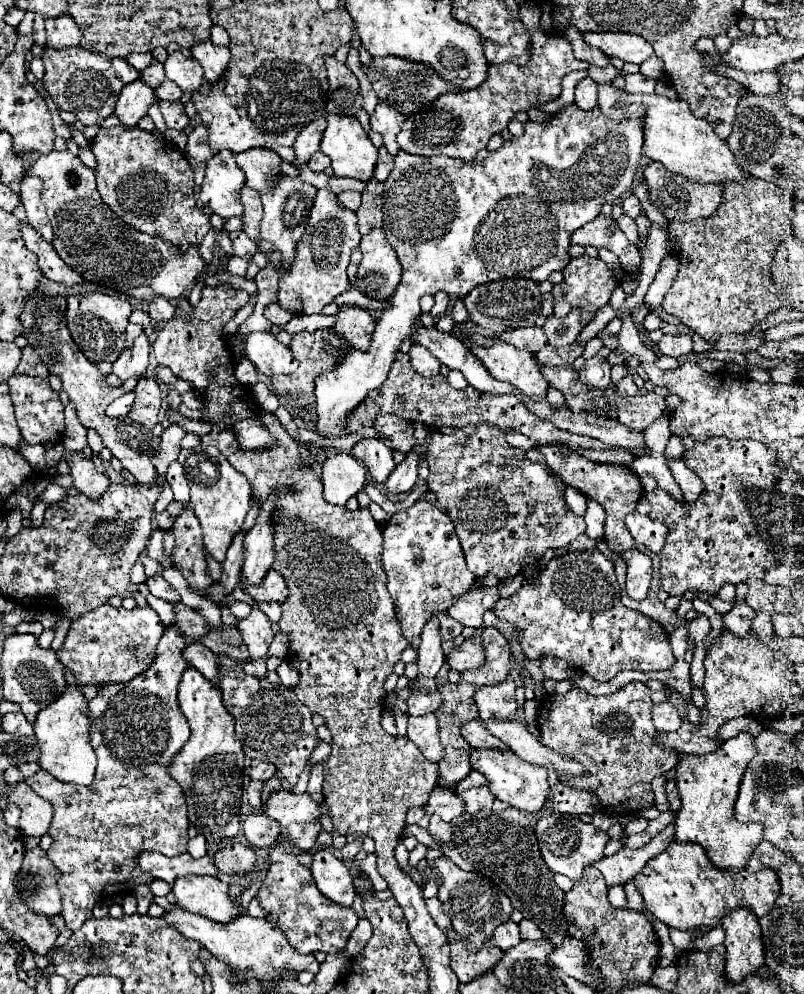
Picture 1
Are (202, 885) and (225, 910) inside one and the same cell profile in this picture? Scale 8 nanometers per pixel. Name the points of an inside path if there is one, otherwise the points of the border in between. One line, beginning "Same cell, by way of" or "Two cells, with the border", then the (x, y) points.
Same cell, by way of (215, 898)

